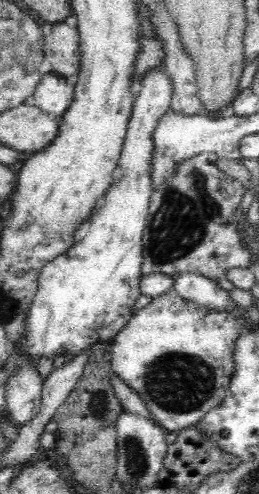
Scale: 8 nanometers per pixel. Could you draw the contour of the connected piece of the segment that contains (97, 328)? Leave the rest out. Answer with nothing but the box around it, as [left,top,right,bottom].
[22,65,172,360]

